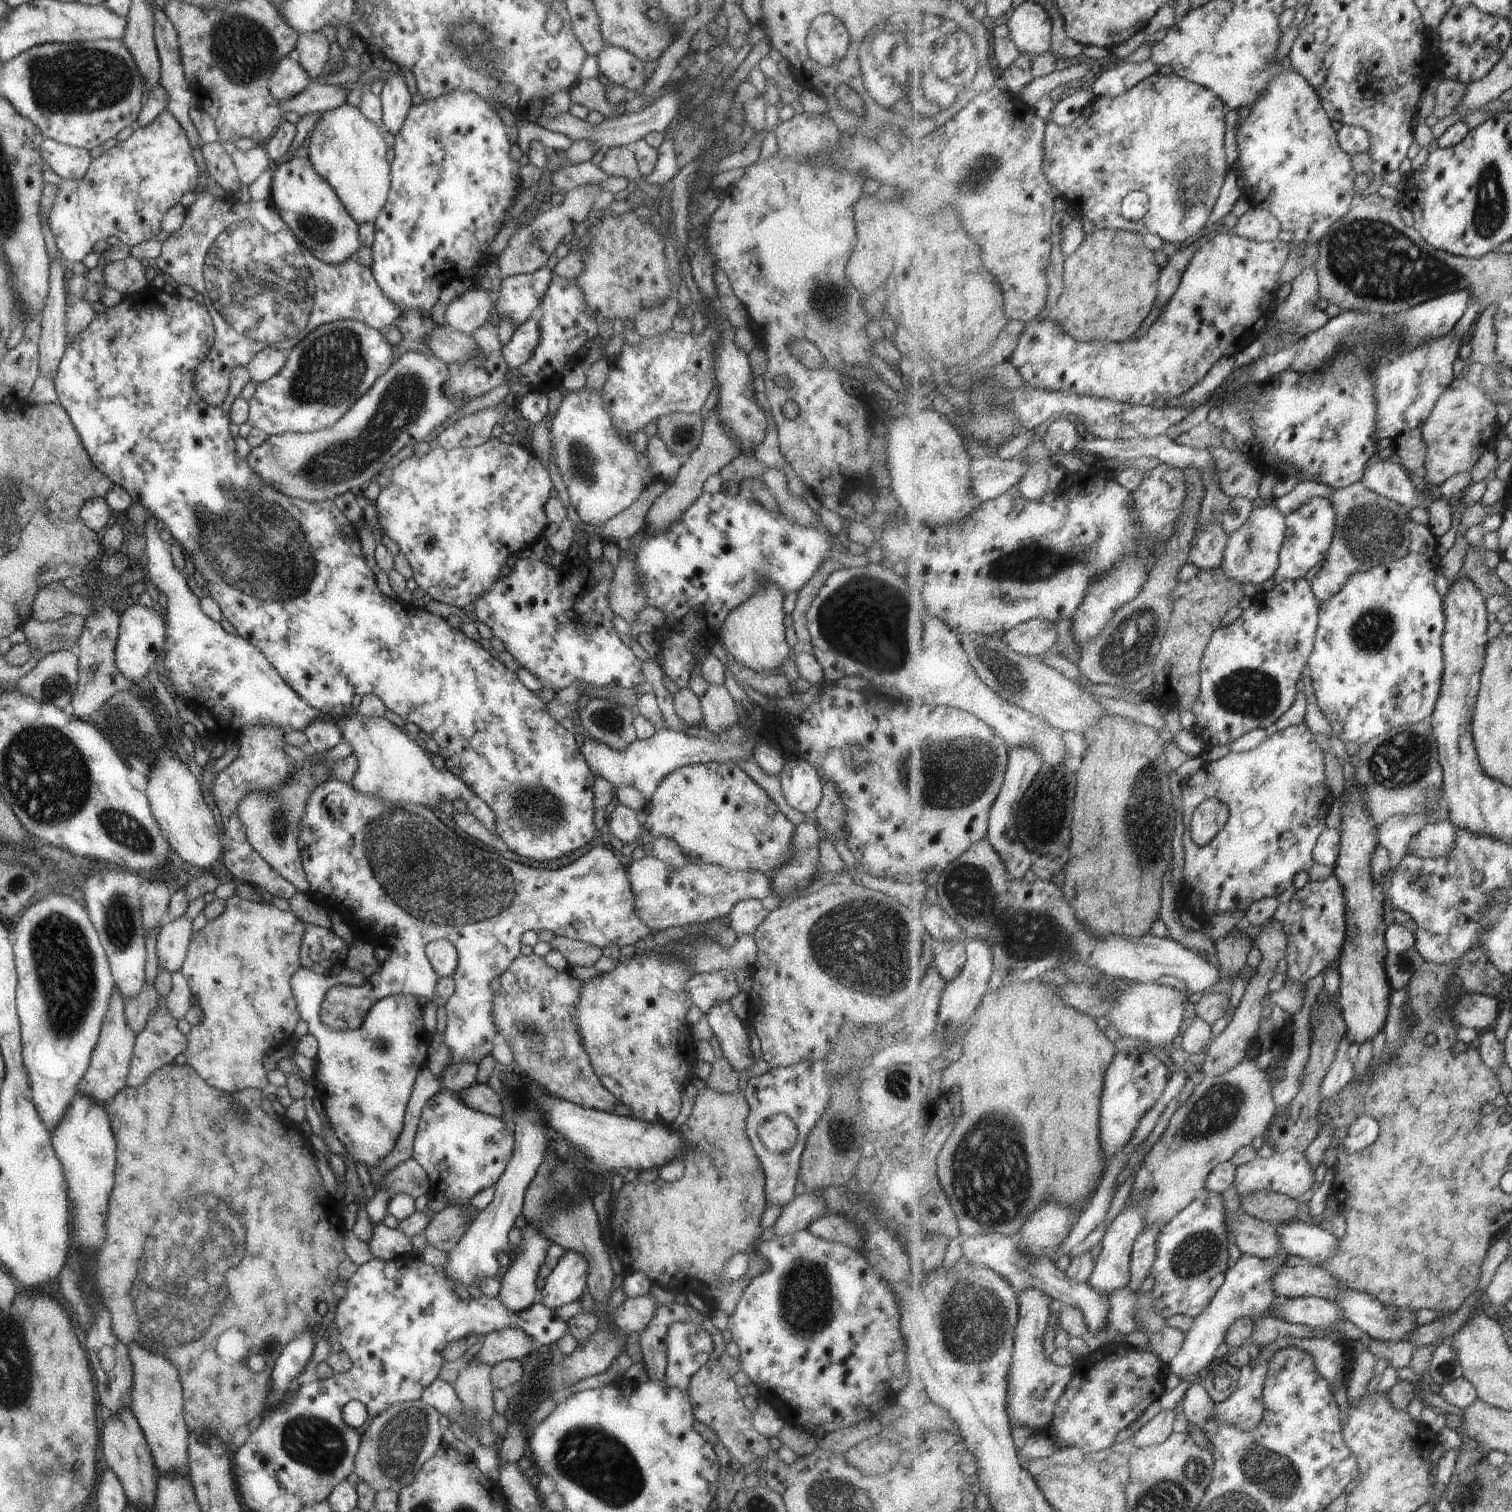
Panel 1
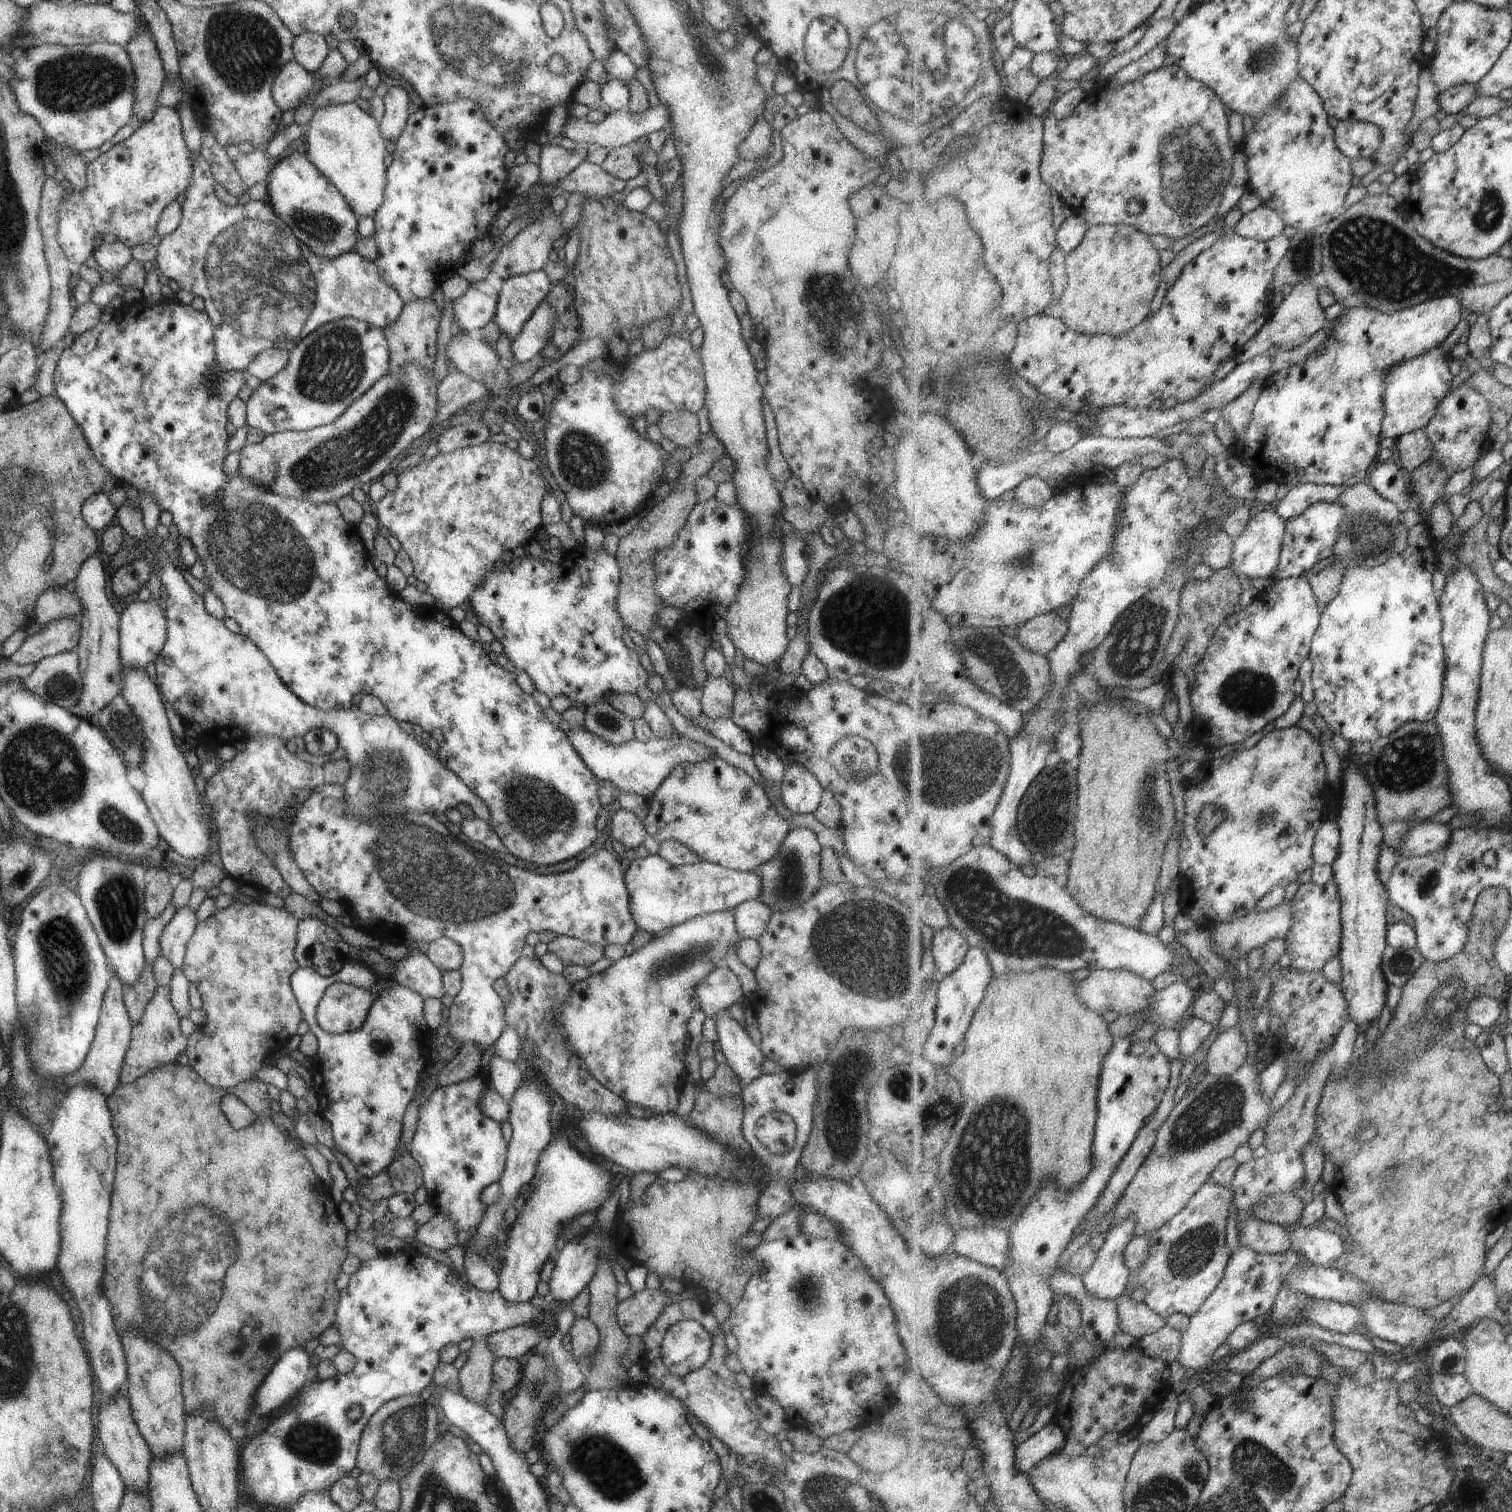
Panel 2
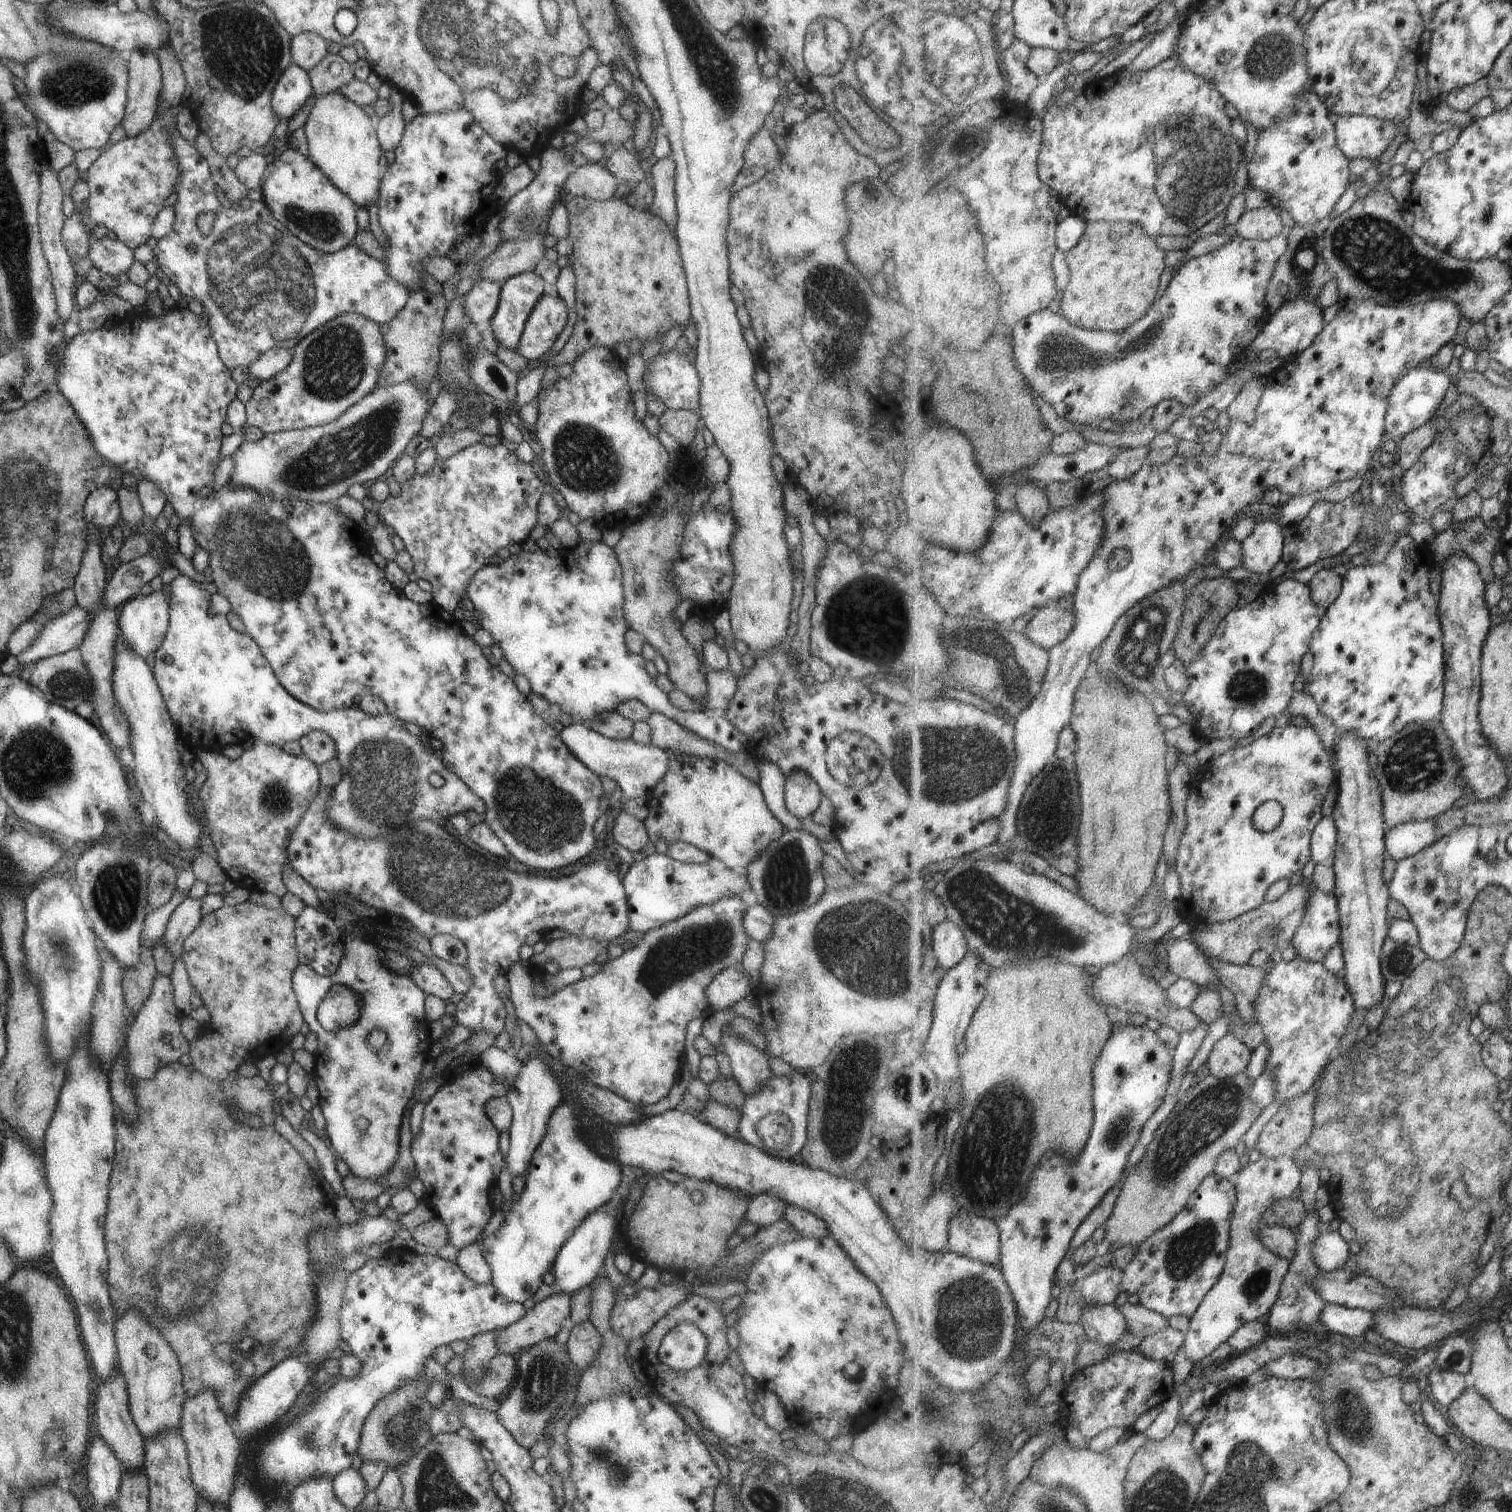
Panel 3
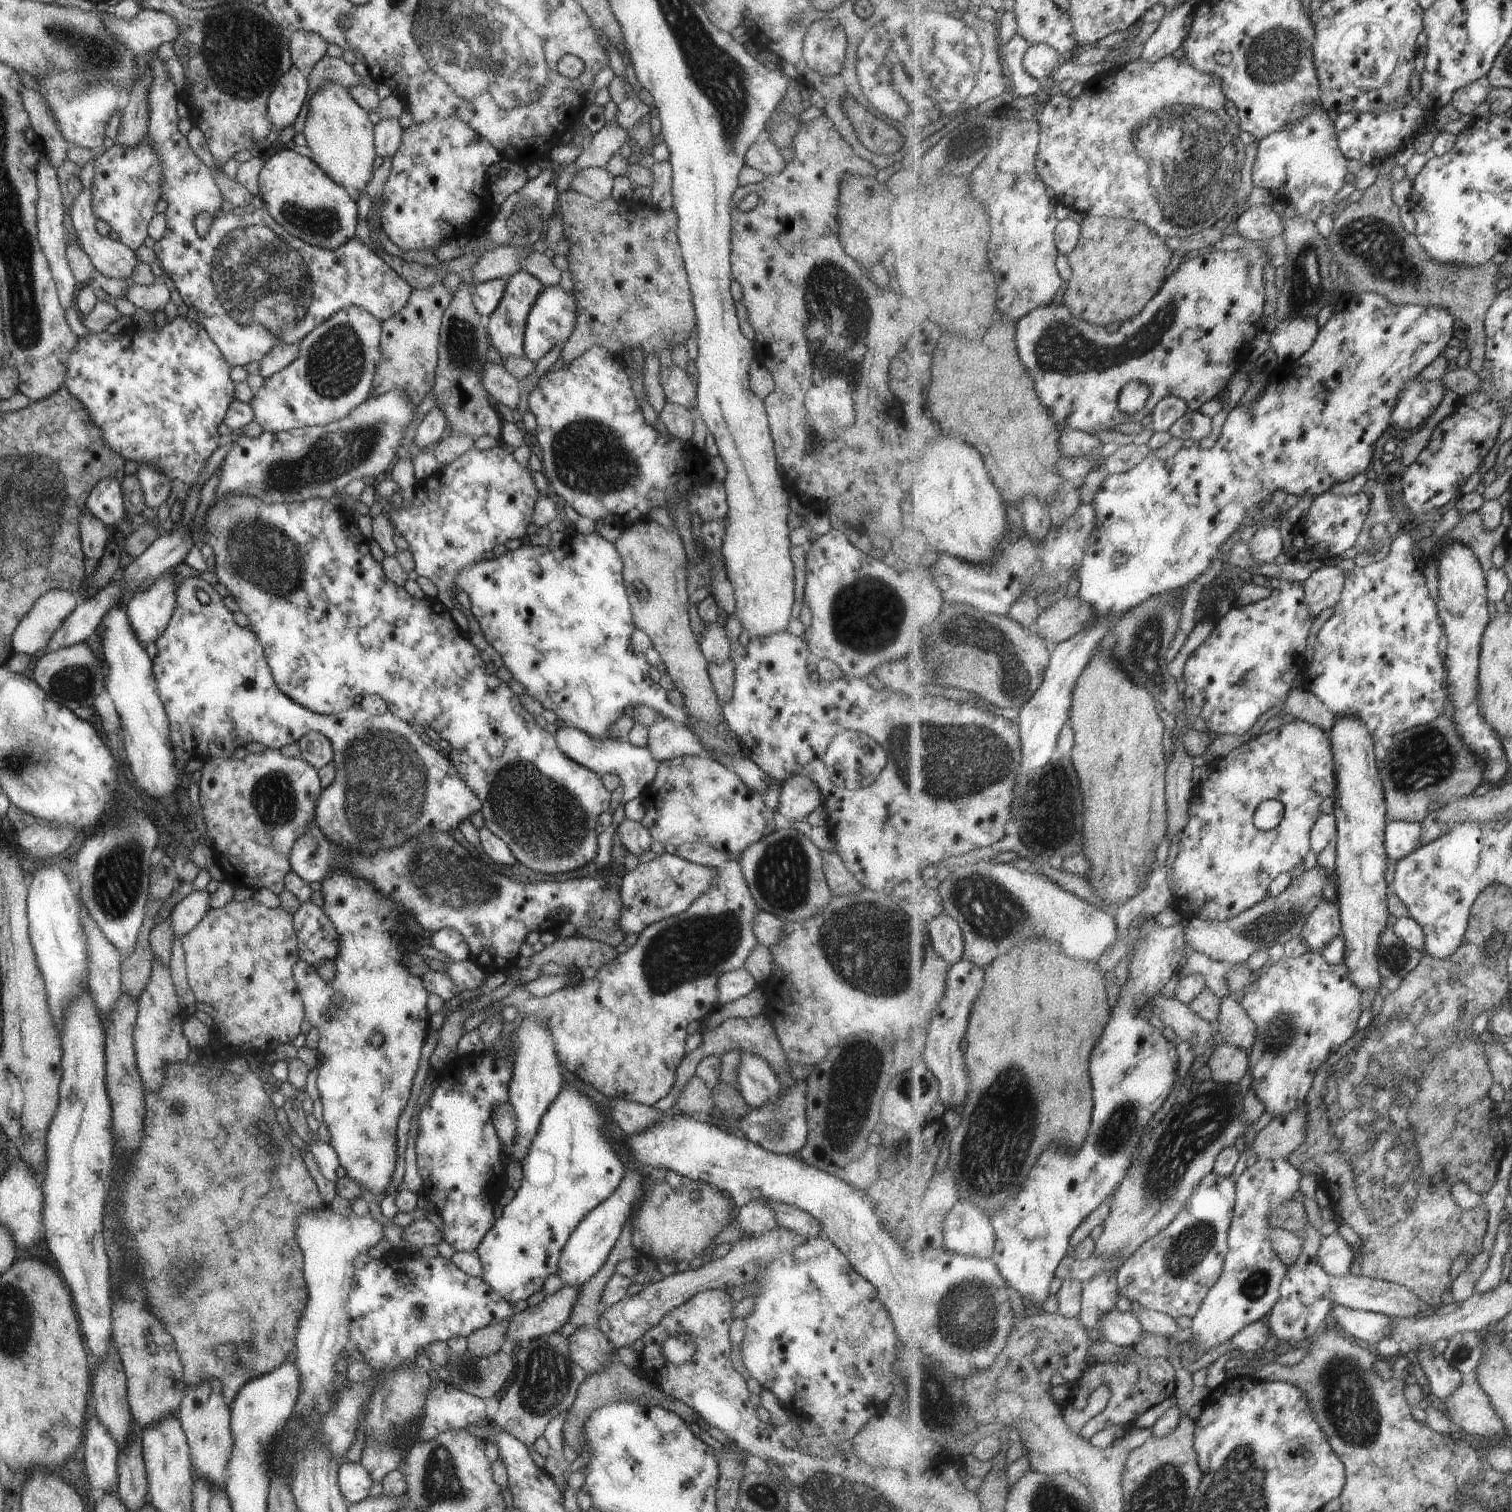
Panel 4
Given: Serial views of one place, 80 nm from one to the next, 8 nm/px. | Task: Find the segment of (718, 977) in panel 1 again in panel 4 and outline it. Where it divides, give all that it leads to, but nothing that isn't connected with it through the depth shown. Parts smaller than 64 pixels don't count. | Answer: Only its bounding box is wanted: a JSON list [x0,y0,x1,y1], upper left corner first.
[718,967,757,1005]

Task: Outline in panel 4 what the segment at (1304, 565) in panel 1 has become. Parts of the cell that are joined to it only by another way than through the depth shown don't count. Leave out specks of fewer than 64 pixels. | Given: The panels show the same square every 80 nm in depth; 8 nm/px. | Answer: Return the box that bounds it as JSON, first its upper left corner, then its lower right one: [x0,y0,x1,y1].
[1287,491,1371,562]

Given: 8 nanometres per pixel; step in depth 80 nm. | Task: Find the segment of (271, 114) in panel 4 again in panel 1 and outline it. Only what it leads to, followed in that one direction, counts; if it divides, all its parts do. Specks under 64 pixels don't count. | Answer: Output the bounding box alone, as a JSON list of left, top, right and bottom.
[268,56,310,101]

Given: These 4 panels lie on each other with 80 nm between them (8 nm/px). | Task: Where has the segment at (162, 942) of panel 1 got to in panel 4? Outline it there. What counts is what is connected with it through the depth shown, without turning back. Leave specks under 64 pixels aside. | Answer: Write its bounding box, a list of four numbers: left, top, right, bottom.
[170,889,210,938]

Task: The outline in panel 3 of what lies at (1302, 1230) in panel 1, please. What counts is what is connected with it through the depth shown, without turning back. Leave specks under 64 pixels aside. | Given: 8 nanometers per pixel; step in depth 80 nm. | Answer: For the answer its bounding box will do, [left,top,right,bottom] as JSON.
[1313,1231,1351,1273]

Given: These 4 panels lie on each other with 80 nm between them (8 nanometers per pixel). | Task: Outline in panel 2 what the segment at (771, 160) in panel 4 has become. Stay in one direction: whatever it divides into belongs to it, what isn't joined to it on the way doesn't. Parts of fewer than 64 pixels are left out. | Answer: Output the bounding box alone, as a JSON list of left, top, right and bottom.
[737,116,772,160]

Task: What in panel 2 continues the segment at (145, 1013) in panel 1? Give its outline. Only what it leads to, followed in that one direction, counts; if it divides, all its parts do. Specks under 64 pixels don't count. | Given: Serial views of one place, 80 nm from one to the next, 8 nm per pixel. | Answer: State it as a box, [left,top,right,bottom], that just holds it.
[122,963,156,1024]

